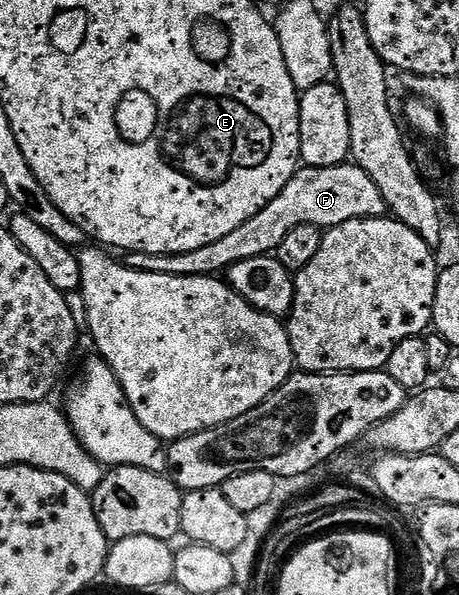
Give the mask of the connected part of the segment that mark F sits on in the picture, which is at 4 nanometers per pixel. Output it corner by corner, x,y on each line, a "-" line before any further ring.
354,164
333,167
304,165
296,170
289,180
289,184
285,184
285,188
281,188
281,192
277,192
277,196
273,200
269,200
269,204
265,204
265,208
261,208
261,212
257,212
257,216
245,220
245,224
241,224
241,228
233,228
233,232
229,232
229,236
221,236
221,240
213,240
213,244
205,244
205,248
197,248
193,252
184,254
133,254
127,252
122,255
121,261
123,265
134,270
144,270
154,274
188,274
194,278
219,276
234,262
253,260
253,256
274,255
281,240
285,240
285,236
289,236
289,232
293,232
293,228
297,228
301,224
330,228
345,224
354,218
382,218
387,213
388,208
385,200
381,200
381,191
377,189
377,184
373,184
373,180
369,180
369,176
365,176
361,167

